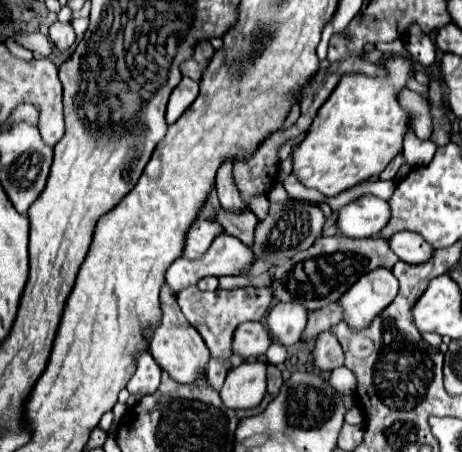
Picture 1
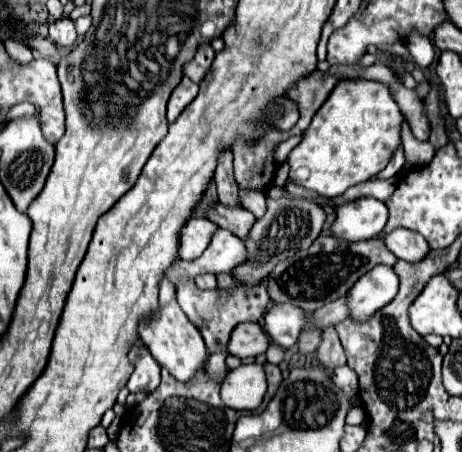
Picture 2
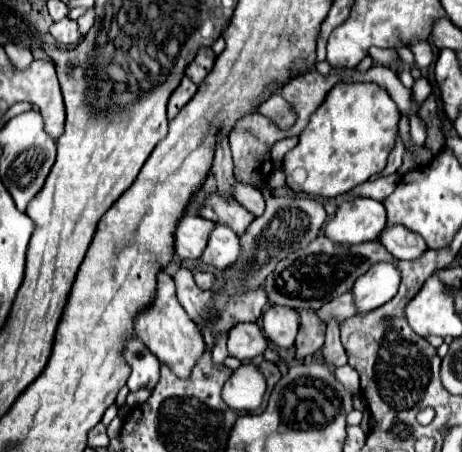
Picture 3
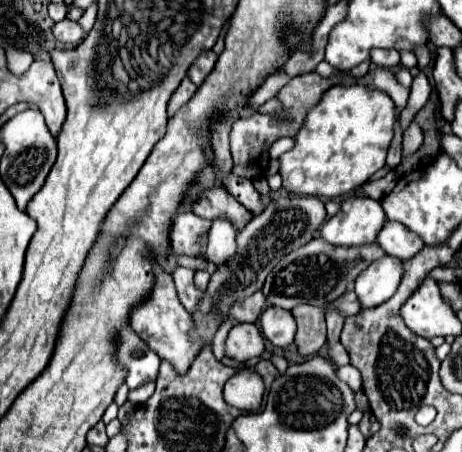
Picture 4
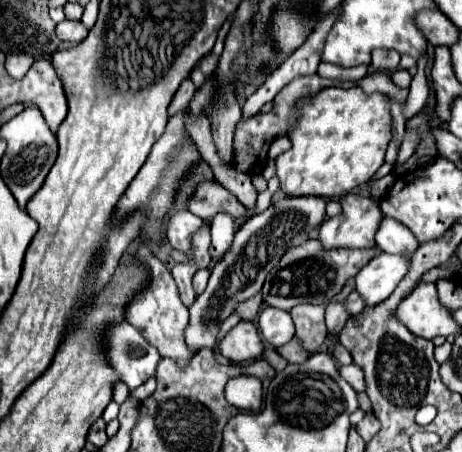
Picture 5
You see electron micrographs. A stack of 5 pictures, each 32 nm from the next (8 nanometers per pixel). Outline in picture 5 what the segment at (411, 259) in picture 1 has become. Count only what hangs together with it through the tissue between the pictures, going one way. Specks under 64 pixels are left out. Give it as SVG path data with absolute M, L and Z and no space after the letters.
M384 218L376 232L376 246L388 254L404 252L404 256L412 256L420 246L420 242L404 224L392 218Z

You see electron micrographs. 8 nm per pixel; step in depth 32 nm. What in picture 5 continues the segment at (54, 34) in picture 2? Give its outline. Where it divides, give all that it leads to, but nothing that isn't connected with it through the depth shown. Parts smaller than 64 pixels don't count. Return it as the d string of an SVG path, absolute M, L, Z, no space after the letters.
M64 20L60 24L56 24L56 36L62 42L82 42L88 36L88 30L82 26L82 22L78 20Z

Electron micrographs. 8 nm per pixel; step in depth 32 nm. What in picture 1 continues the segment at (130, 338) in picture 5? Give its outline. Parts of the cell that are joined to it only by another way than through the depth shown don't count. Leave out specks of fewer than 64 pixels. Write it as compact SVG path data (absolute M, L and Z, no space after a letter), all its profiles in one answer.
M142 352L136 356L136 362L138 362L138 370L134 374L134 378L128 382L128 390L136 396L146 396L146 394L152 394L156 392L156 388L160 386L160 366L156 364L156 360L152 358L152 354L148 352Z

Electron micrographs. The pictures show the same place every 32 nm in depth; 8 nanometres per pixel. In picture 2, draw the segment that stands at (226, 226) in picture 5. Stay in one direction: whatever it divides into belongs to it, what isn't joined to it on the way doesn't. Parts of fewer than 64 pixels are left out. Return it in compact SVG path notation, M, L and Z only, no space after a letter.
M218 228L206 252L188 264L174 262L166 272L168 280L178 286L184 280L194 280L200 274L232 274L232 268L240 266L248 258L244 242L232 232Z

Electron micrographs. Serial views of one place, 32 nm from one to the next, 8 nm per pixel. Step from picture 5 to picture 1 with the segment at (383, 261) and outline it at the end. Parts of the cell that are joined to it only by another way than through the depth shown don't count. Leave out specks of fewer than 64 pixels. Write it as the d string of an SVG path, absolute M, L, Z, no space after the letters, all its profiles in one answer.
M376 268L374 272L364 274L348 292L338 300L342 308L342 320L352 330L364 330L372 324L398 292L396 276L386 268Z

